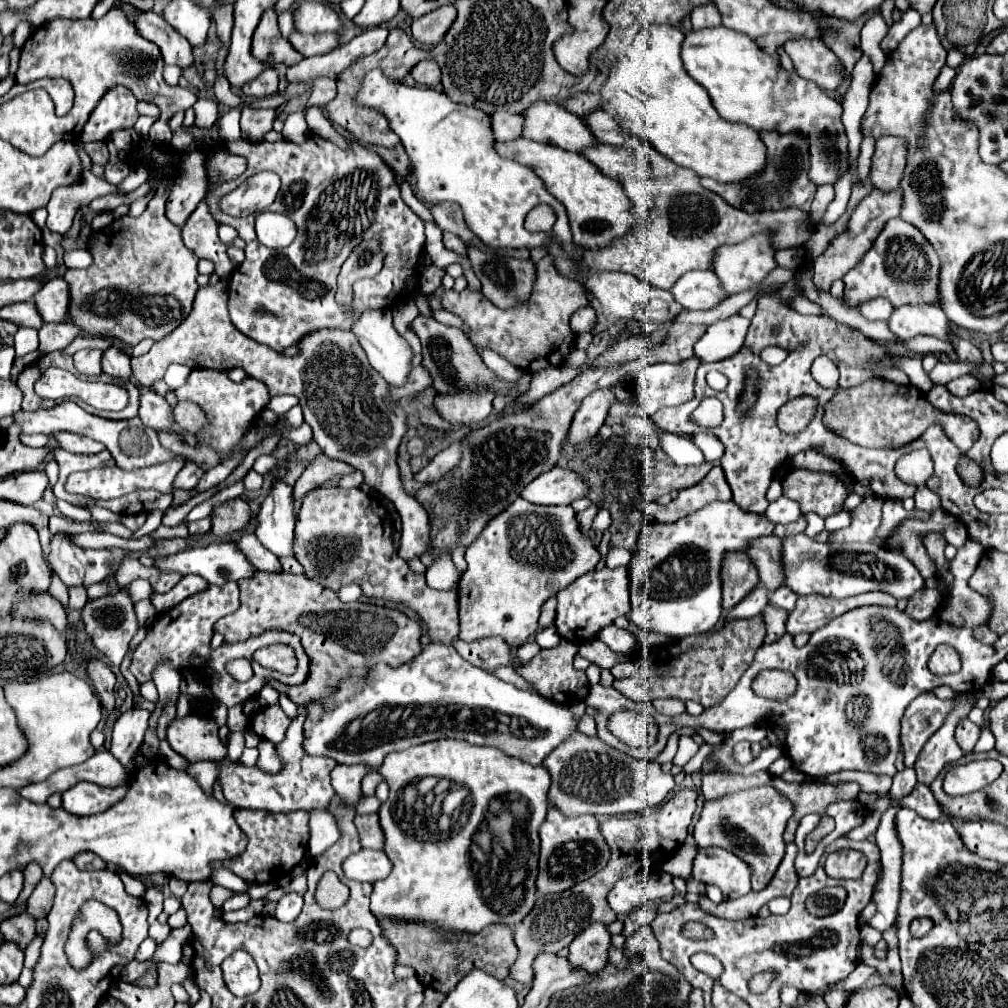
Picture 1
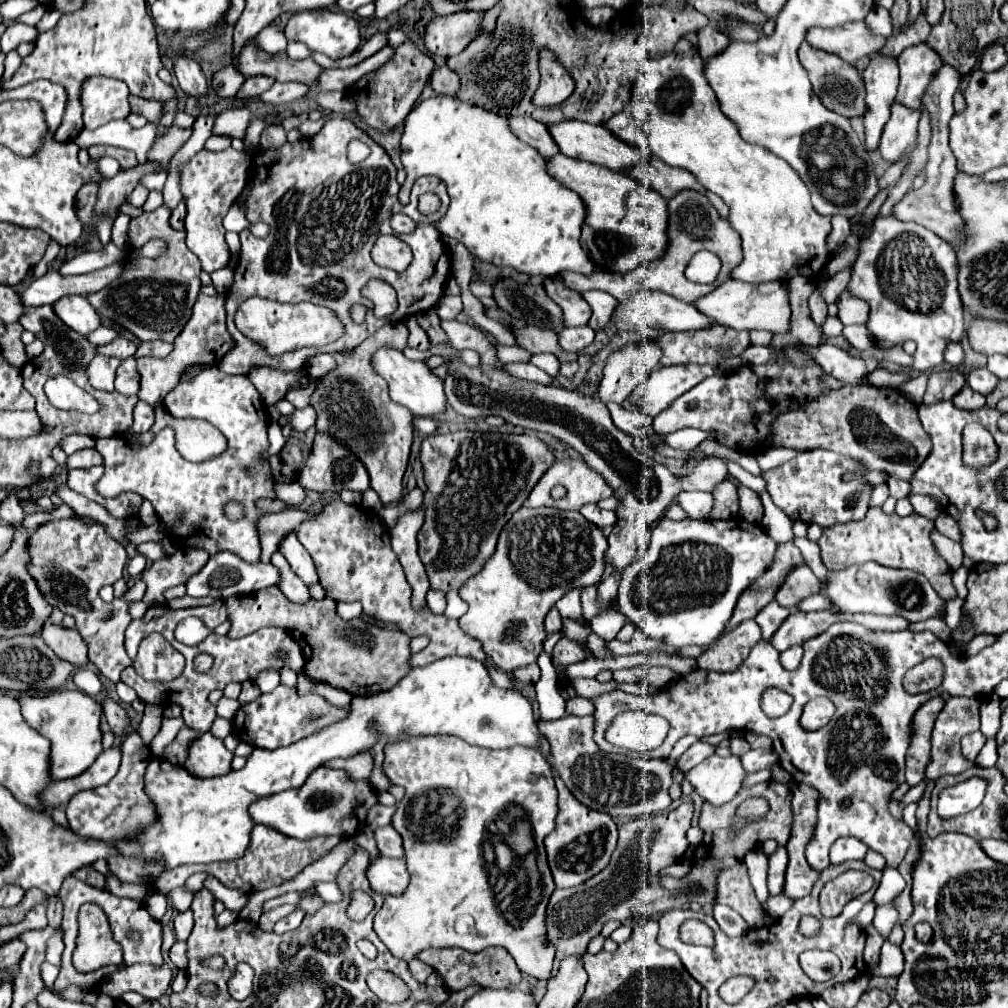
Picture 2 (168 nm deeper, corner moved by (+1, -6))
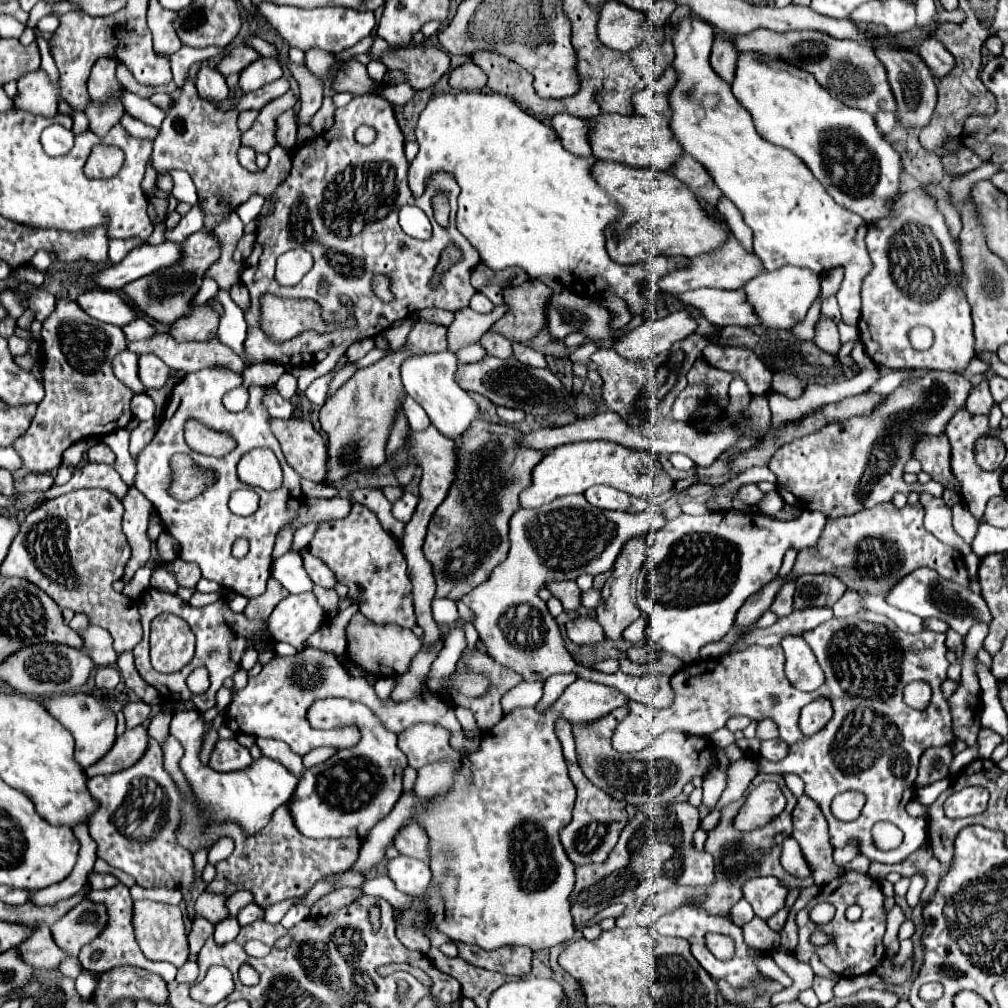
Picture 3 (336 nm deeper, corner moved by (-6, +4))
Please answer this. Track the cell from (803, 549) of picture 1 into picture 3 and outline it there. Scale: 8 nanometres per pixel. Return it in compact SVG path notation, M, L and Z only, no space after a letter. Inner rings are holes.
M921 567L919 571L913 571L913 575L903 577L901 583L897 583L891 591L887 591L885 599L893 607L919 615L923 619L937 617L937 619L945 621L959 635L967 635L969 629L973 627L973 623L987 623L987 625L991 623L991 611L981 593L973 593L969 587L951 583L951 581L943 579L937 571L931 571L927 567Z

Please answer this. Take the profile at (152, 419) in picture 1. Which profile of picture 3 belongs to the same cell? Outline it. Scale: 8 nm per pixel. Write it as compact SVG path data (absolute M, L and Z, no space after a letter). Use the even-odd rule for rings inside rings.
M135 395L131 399L131 411L135 415L137 421L149 421L153 419L155 415L155 405L153 405L153 399L149 395Z

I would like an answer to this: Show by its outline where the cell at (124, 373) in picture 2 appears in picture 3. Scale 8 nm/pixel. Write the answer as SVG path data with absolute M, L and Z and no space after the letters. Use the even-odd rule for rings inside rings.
M139 355L139 379L147 389L159 389L167 385L171 369L157 355Z

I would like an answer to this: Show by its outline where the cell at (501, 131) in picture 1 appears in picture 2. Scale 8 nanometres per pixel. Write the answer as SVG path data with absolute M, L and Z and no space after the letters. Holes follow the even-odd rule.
M510 117L508 127L522 143L534 147L538 153L544 153L544 157L552 157L558 153L556 145L552 145L552 139L548 137L548 129L544 123L530 117Z

